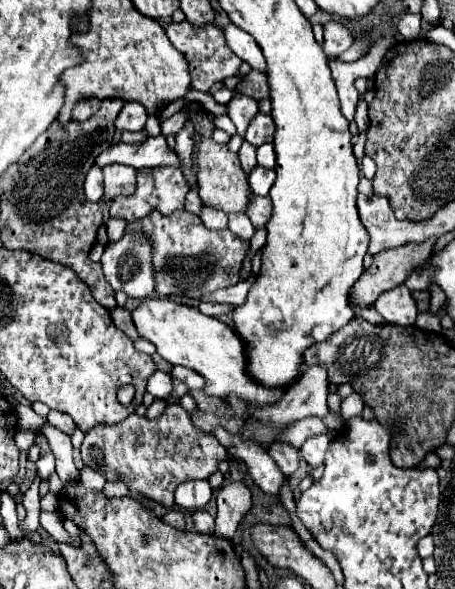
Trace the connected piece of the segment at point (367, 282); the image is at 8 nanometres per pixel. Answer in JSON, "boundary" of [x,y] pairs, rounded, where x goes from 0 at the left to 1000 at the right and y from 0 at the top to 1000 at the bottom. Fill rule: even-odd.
{"boundary":[[[947,402],[943,409],[930,413],[899,413],[873,423],[851,423],[829,430],[815,457],[802,460],[776,484],[771,511],[785,514],[789,521],[820,518],[833,497],[881,484],[908,457],[916,457],[943,440],[956,409],[960,406]]]}

